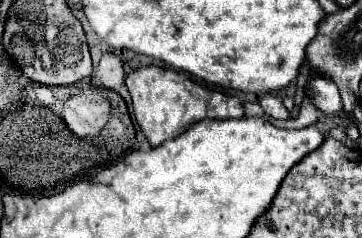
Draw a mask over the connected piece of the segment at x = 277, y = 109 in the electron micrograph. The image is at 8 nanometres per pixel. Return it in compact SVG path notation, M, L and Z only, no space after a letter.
M267 94L265 98L259 100L259 104L263 106L263 110L265 110L271 118L277 118L277 120L287 120L287 118L289 118L289 110L283 106L281 98L277 98L277 96Z

